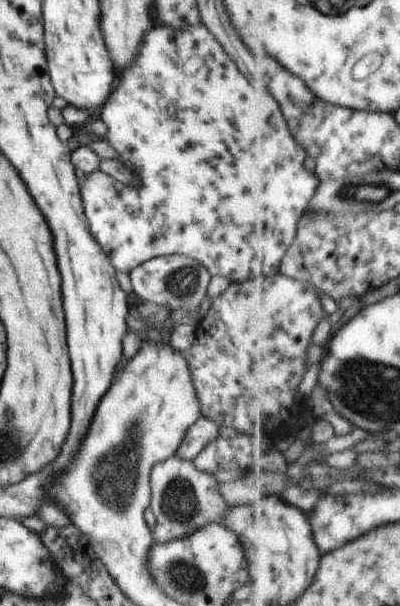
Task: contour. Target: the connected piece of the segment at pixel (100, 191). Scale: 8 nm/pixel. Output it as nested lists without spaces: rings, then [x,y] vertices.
[[[194,25],[194,27],[192,27],[192,26],[188,26],[188,27],[186,27],[186,29],[182,29],[182,31],[180,31],[180,29],[178,29],[178,31],[176,31],[176,29],[170,29],[170,27],[154,27],[154,29],[152,29],[152,31],[150,31],[150,33],[146,33],[146,37],[142,37],[142,45],[140,45],[140,51],[138,51],[138,57],[135,57],[135,58],[134,58],[134,61],[133,61],[133,62],[131,62],[131,64],[130,64],[130,67],[128,67],[128,66],[127,66],[127,68],[126,68],[126,69],[125,69],[125,70],[123,70],[123,71],[122,71],[122,72],[121,72],[121,73],[120,73],[120,77],[118,77],[118,78],[117,78],[117,79],[116,79],[116,82],[115,82],[115,84],[114,84],[114,86],[113,86],[113,89],[112,89],[112,91],[111,91],[111,92],[110,92],[110,93],[109,93],[109,96],[108,96],[108,97],[107,97],[107,100],[106,100],[106,101],[105,101],[105,102],[104,102],[104,105],[102,105],[102,106],[101,106],[101,107],[100,107],[100,108],[99,108],[99,109],[98,109],[98,112],[97,112],[97,114],[96,114],[96,117],[95,117],[95,118],[98,118],[98,119],[100,119],[100,120],[101,120],[101,121],[102,121],[102,123],[104,123],[104,125],[106,125],[106,134],[105,134],[105,139],[106,139],[106,141],[107,141],[107,142],[108,142],[108,143],[109,143],[109,144],[110,144],[110,145],[111,145],[111,146],[112,146],[112,147],[113,147],[113,148],[114,148],[114,149],[115,149],[115,152],[116,152],[116,153],[117,153],[117,155],[118,155],[118,157],[117,157],[117,159],[118,159],[118,161],[119,161],[119,162],[120,162],[120,163],[121,163],[121,164],[122,164],[122,165],[123,165],[123,166],[124,166],[124,167],[125,167],[125,168],[130,168],[130,169],[131,169],[131,170],[132,170],[132,171],[133,171],[133,172],[134,172],[134,173],[135,173],[135,176],[136,176],[136,177],[137,177],[137,183],[138,183],[138,177],[140,177],[140,187],[136,187],[136,184],[135,184],[135,185],[134,185],[134,186],[125,186],[125,185],[124,185],[124,184],[122,184],[122,183],[121,183],[121,182],[119,182],[119,181],[118,181],[118,180],[115,180],[115,179],[112,179],[112,178],[111,178],[111,177],[110,177],[110,176],[109,176],[109,175],[106,175],[106,174],[105,174],[105,173],[104,173],[104,172],[101,172],[101,171],[100,171],[100,170],[98,170],[98,169],[96,169],[96,170],[94,170],[94,171],[93,171],[93,172],[90,172],[90,173],[89,173],[89,174],[87,174],[87,175],[85,175],[85,176],[82,176],[82,177],[80,177],[80,180],[79,180],[79,182],[80,182],[80,183],[82,183],[82,185],[79,185],[79,189],[80,189],[80,197],[82,197],[82,205],[84,205],[84,213],[86,213],[86,219],[88,219],[88,229],[90,229],[90,233],[92,233],[92,235],[94,235],[94,239],[96,239],[96,241],[98,241],[98,245],[100,245],[100,247],[101,247],[101,248],[102,248],[102,251],[103,251],[103,252],[104,252],[104,253],[105,253],[105,254],[106,254],[106,257],[108,257],[108,259],[109,259],[109,260],[110,260],[110,263],[111,263],[111,264],[112,264],[112,265],[113,265],[113,268],[114,268],[114,269],[115,269],[115,271],[118,271],[118,273],[122,273],[122,272],[128,272],[128,271],[130,271],[130,270],[131,270],[131,269],[134,269],[134,268],[135,268],[135,267],[136,267],[136,266],[137,266],[137,265],[140,265],[140,264],[141,264],[141,263],[142,263],[142,262],[145,262],[145,261],[148,261],[148,260],[149,260],[149,259],[150,259],[150,258],[153,258],[153,257],[156,257],[156,256],[163,256],[163,255],[166,255],[166,254],[180,254],[180,255],[183,255],[183,256],[186,256],[186,257],[189,257],[189,258],[190,258],[190,259],[193,259],[193,260],[194,260],[194,261],[197,261],[197,262],[198,262],[198,263],[199,263],[199,264],[202,264],[202,265],[203,265],[203,266],[204,266],[204,267],[205,267],[205,268],[206,268],[206,269],[207,269],[207,270],[208,270],[208,273],[209,273],[209,275],[210,275],[210,277],[211,277],[211,276],[212,276],[212,275],[222,275],[222,277],[227,277],[227,279],[228,279],[228,280],[229,280],[229,281],[230,281],[230,283],[232,283],[232,281],[234,281],[234,282],[236,282],[236,281],[244,281],[244,280],[245,280],[245,279],[248,279],[248,280],[249,280],[249,279],[252,279],[252,278],[262,278],[262,277],[272,277],[272,276],[274,276],[274,273],[278,273],[278,269],[281,269],[281,265],[280,265],[280,263],[282,263],[282,259],[284,259],[284,255],[286,255],[286,251],[289,251],[289,249],[290,249],[290,247],[292,247],[292,244],[293,244],[293,243],[294,243],[294,240],[296,240],[296,239],[297,239],[297,233],[298,233],[298,223],[300,223],[300,217],[302,217],[302,215],[304,215],[304,209],[306,209],[306,205],[308,205],[308,204],[309,204],[309,203],[310,203],[310,201],[312,201],[312,200],[313,200],[313,197],[314,197],[314,194],[315,194],[315,193],[316,193],[316,192],[317,192],[317,189],[318,189],[318,186],[319,186],[319,185],[320,185],[320,184],[321,184],[321,179],[320,179],[320,177],[319,177],[319,175],[318,175],[318,174],[317,174],[317,173],[316,173],[316,171],[315,171],[315,172],[312,172],[312,171],[309,171],[309,170],[306,170],[306,167],[304,167],[304,163],[306,163],[306,159],[308,159],[308,156],[309,156],[309,151],[308,151],[308,150],[307,150],[307,149],[306,149],[306,148],[305,148],[305,147],[304,147],[304,146],[303,146],[303,145],[302,145],[302,144],[301,144],[301,143],[300,143],[300,141],[299,141],[299,140],[298,140],[298,139],[297,139],[297,137],[296,137],[296,135],[294,135],[294,133],[293,133],[293,131],[292,131],[292,129],[291,129],[291,127],[290,127],[290,126],[289,126],[289,121],[288,121],[288,120],[287,120],[287,119],[286,119],[286,116],[285,116],[285,113],[284,113],[284,112],[283,112],[283,108],[282,108],[282,106],[281,106],[281,105],[280,105],[280,104],[279,104],[279,101],[278,101],[278,100],[277,100],[277,98],[276,98],[276,99],[274,99],[274,97],[272,97],[272,93],[270,93],[270,91],[268,91],[268,89],[264,89],[264,87],[262,87],[262,89],[256,89],[256,87],[250,87],[250,85],[248,85],[248,81],[246,81],[246,79],[244,79],[244,77],[242,77],[242,75],[240,75],[240,73],[238,73],[238,69],[236,69],[236,67],[234,67],[234,63],[232,63],[232,61],[230,61],[230,57],[228,57],[228,55],[226,55],[226,52],[225,52],[225,51],[224,51],[224,50],[223,50],[223,49],[222,49],[222,46],[221,46],[221,45],[220,45],[220,44],[219,44],[219,43],[218,43],[218,41],[216,41],[216,38],[215,38],[215,37],[214,37],[214,36],[213,36],[213,35],[210,35],[210,33],[208,33],[208,31],[206,31],[206,29],[204,29],[204,27],[202,27],[202,25]]]

